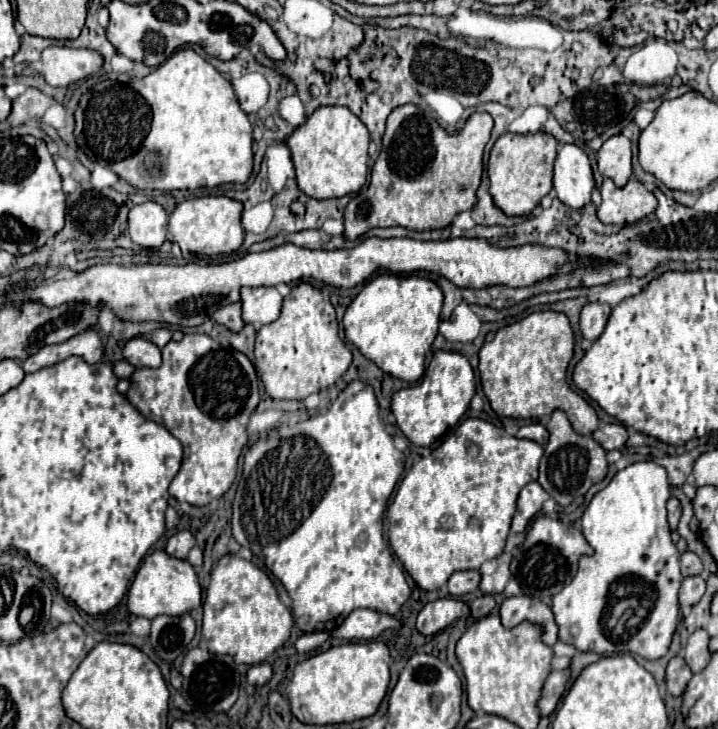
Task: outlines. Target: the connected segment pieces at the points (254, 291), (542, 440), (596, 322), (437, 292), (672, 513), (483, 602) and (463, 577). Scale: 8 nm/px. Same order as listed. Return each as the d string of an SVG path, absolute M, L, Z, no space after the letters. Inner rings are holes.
M242 287L240 291L244 323L266 325L278 319L282 299L276 287Z
M528 423L528 425L524 425L524 427L518 429L516 437L532 439L532 441L536 441L536 443L540 443L540 445L546 445L546 441L548 441L548 431L546 431L546 427L540 425L540 423Z
M600 301L586 303L582 313L580 313L580 331L582 331L582 335L590 341L596 341L606 327L610 311L612 311L612 307L608 303L600 303Z
M380 273L348 305L342 319L346 339L384 373L402 381L418 381L424 373L426 353L438 333L442 301L442 289L428 277Z
M670 497L668 499L668 523L670 523L670 529L676 529L678 521L680 521L680 515L682 515L682 505L676 497Z
M482 595L478 599L474 599L470 603L470 609L472 609L472 617L474 619L480 619L480 617L486 617L492 613L492 609L496 607L496 601L492 595Z
M456 571L450 575L448 579L448 591L454 597L466 595L474 589L478 589L478 581L480 581L480 573L478 571Z

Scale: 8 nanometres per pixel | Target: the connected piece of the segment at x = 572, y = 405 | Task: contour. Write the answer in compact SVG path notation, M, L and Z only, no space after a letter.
M534 311L522 321L496 331L494 339L480 349L480 381L482 389L500 417L544 419L554 409L562 409L574 431L590 435L598 427L598 415L584 397L566 383L566 369L574 355L574 333L570 321L558 311Z

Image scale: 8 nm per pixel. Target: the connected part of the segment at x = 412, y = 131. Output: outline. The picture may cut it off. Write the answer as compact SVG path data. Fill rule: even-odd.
M396 107L388 115L382 151L372 167L368 189L346 205L344 237L356 239L372 227L402 225L414 231L448 227L458 213L470 211L478 203L482 153L490 131L490 113L472 113L460 131L448 133L422 107Z

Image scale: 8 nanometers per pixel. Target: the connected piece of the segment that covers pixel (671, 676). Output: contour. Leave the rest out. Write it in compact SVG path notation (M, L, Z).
M680 655L672 657L668 667L666 667L666 685L668 685L668 691L672 695L682 695L684 689L686 689L686 683L690 681L690 677L692 677L692 671L686 665L686 661Z

